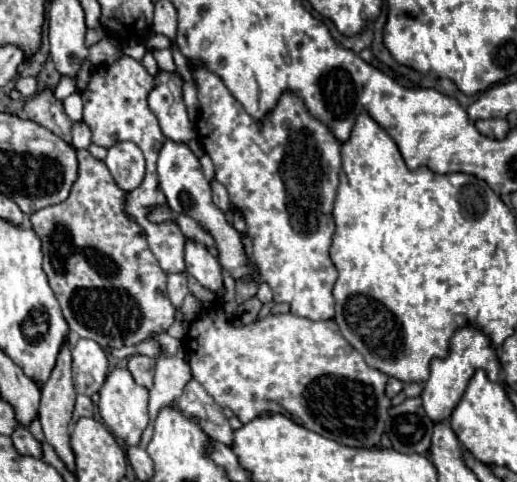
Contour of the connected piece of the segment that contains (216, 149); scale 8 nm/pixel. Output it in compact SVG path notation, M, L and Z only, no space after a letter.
M190 62L192 84L196 86L200 100L198 140L204 152L212 158L216 168L216 180L226 186L230 202L244 216L248 234L254 244L252 260L258 264L262 280L270 284L276 302L288 302L292 314L308 316L312 320L328 320L334 316L332 286L336 282L336 268L328 256L330 238L334 232L332 204L338 188L340 174L340 142L320 120L312 118L302 98L286 90L282 92L276 108L262 120L254 120L234 96L230 96L220 76L214 76L206 64Z

